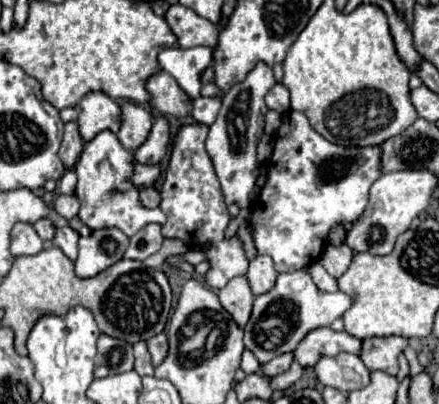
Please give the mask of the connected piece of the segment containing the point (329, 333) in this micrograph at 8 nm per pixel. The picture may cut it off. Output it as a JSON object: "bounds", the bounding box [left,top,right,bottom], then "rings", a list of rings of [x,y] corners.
{"bounds":[293,326,359,366],"rings":[[[327,326],[311,330],[293,350],[295,360],[301,366],[315,366],[319,356],[337,356],[339,352],[359,354],[359,338],[347,332],[335,332]]]}

